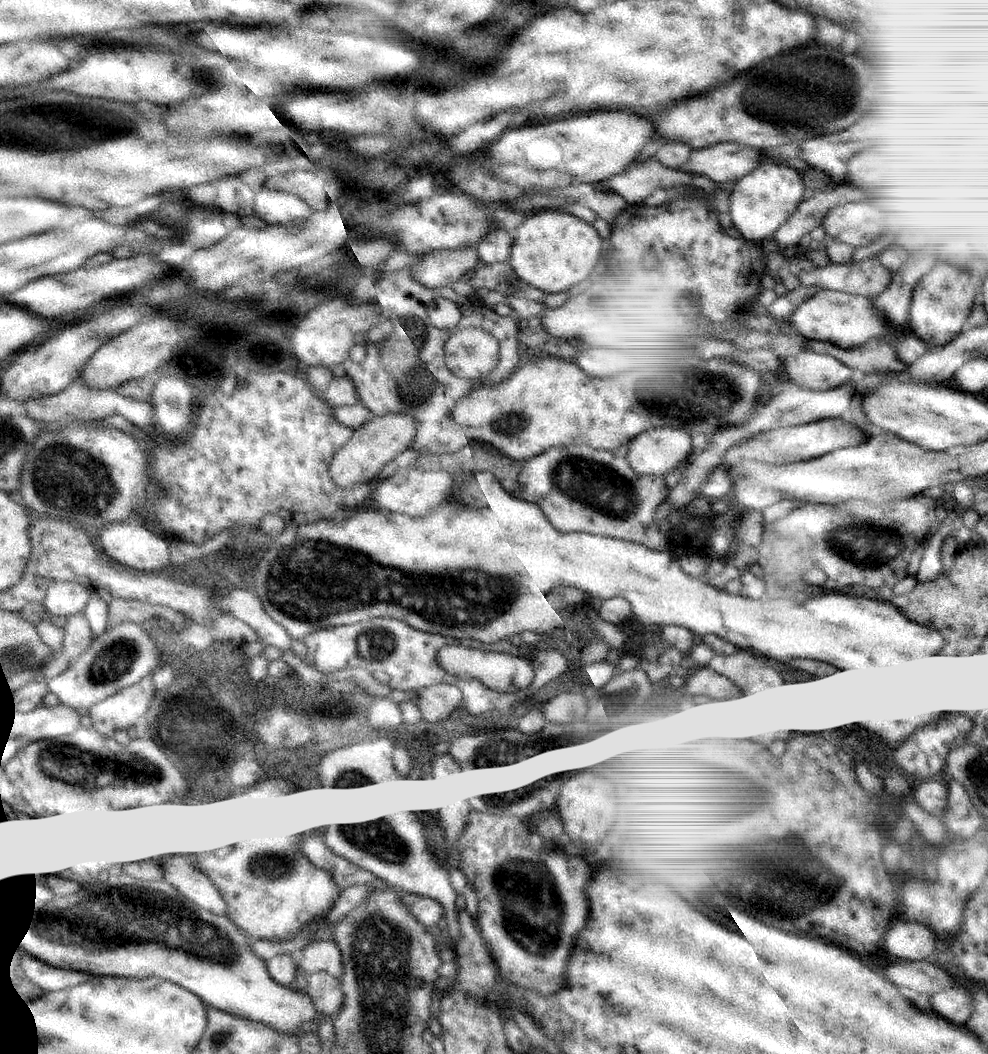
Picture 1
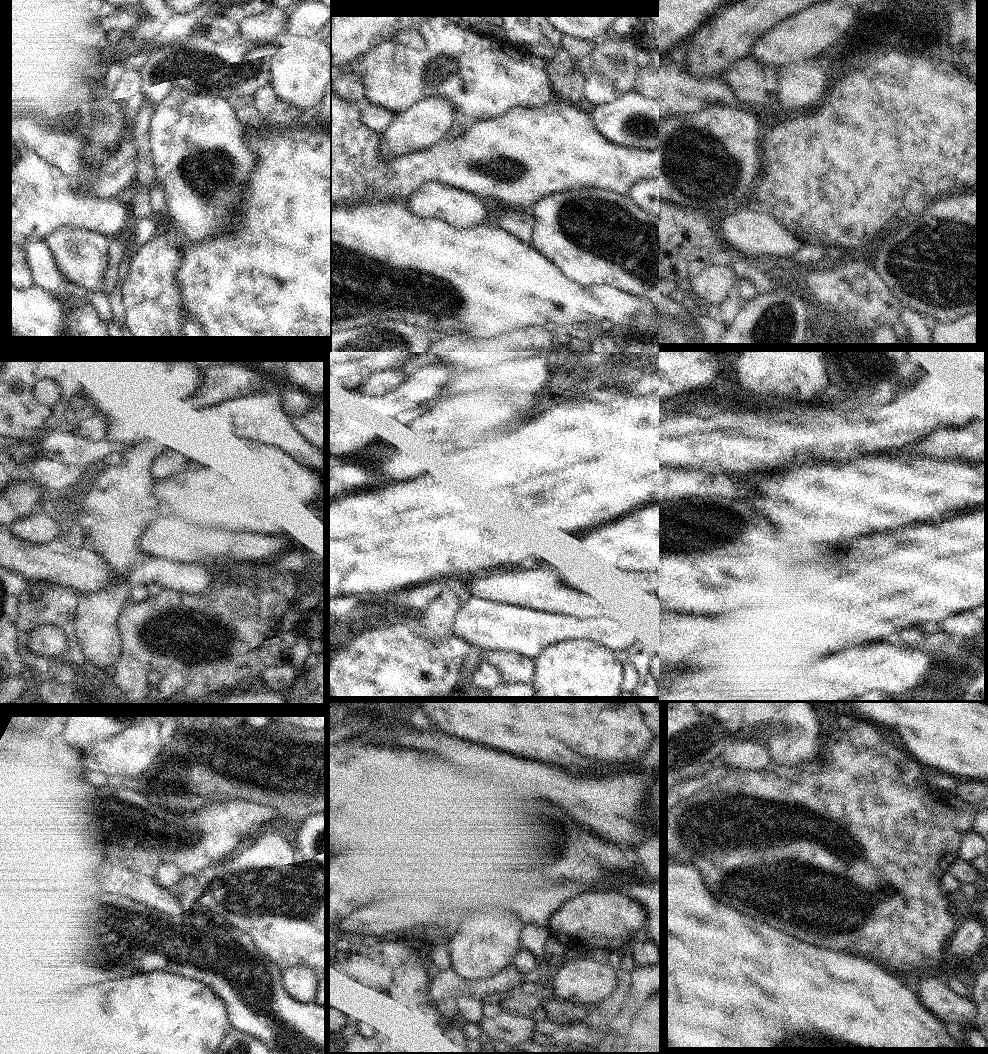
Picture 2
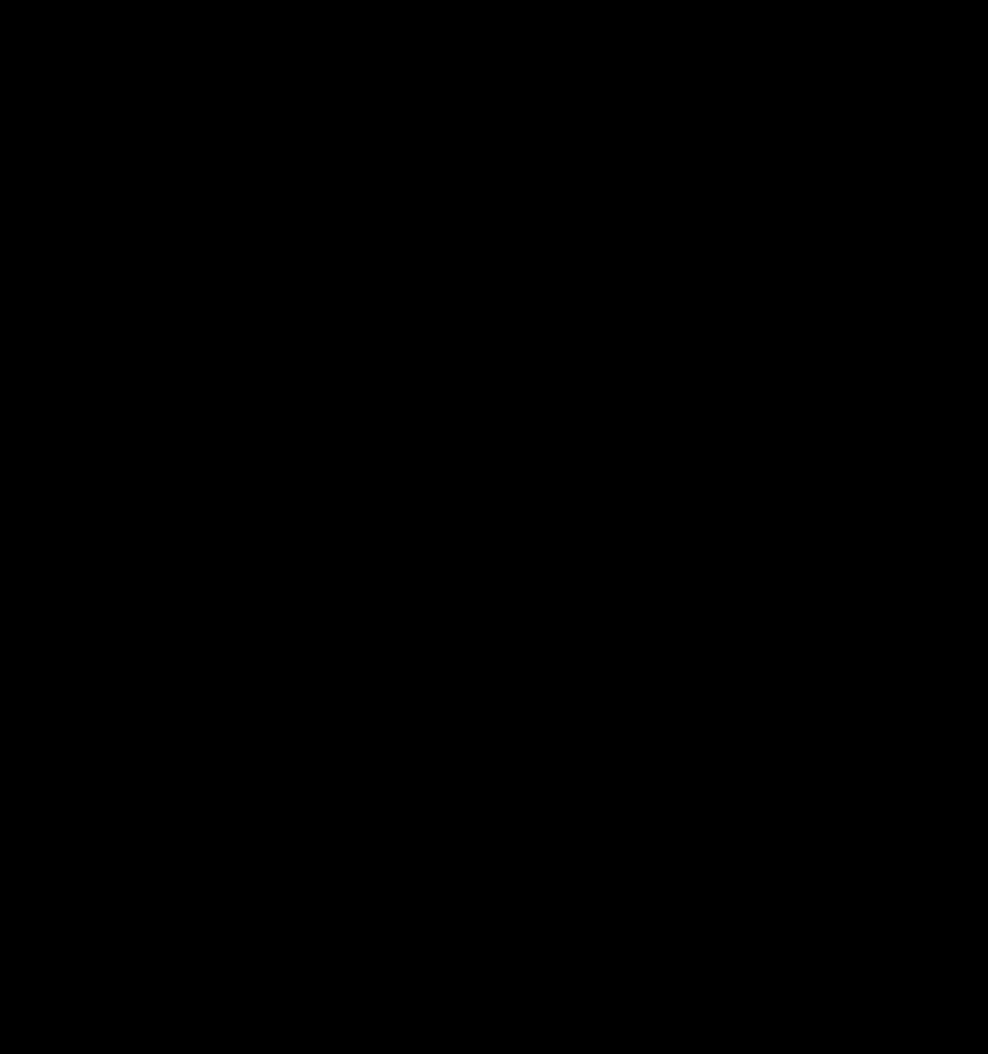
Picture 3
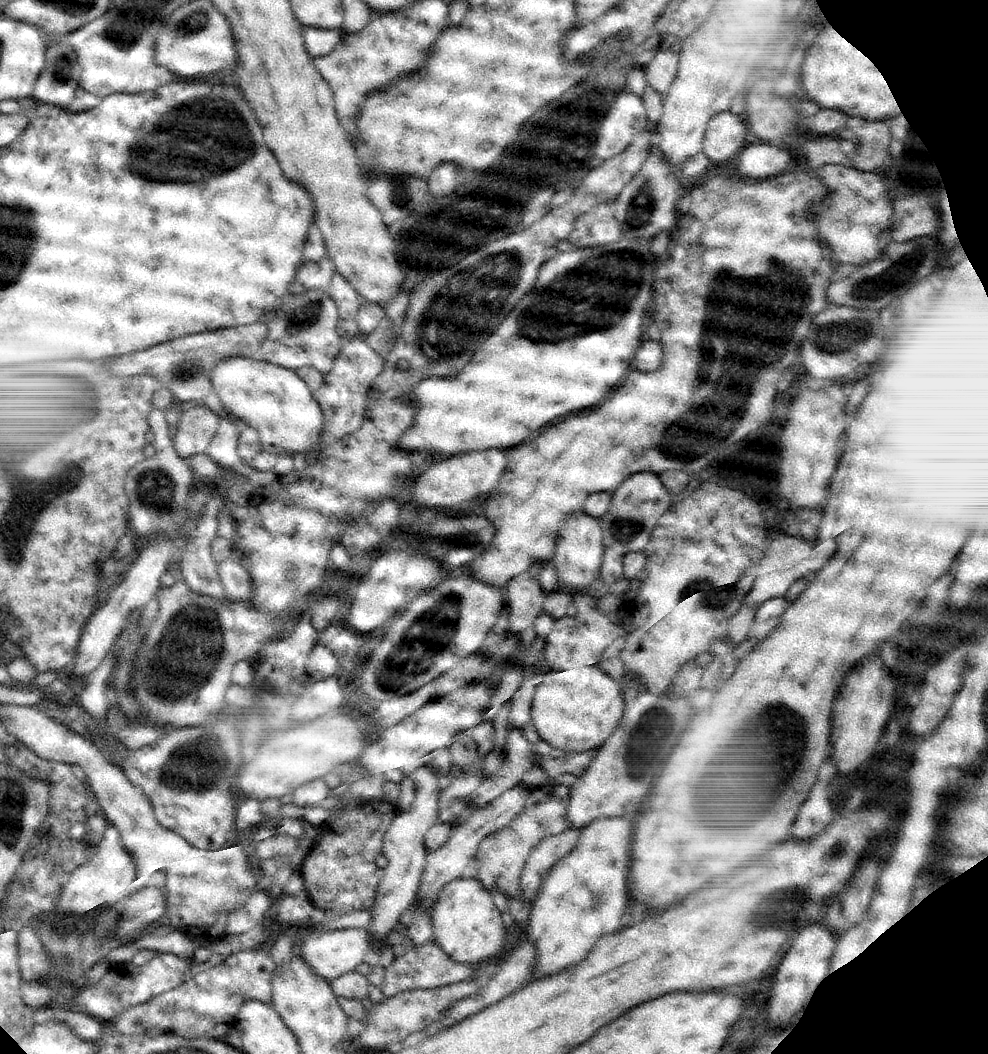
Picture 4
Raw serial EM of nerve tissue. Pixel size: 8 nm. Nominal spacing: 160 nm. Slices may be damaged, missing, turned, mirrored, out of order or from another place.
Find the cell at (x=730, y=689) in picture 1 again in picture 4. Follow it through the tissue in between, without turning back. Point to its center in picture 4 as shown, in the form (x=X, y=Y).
(x=195, y=430)

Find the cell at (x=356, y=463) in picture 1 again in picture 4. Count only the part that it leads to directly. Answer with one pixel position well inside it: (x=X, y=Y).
(x=577, y=559)

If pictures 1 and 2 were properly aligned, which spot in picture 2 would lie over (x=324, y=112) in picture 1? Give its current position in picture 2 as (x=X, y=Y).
(x=348, y=534)

